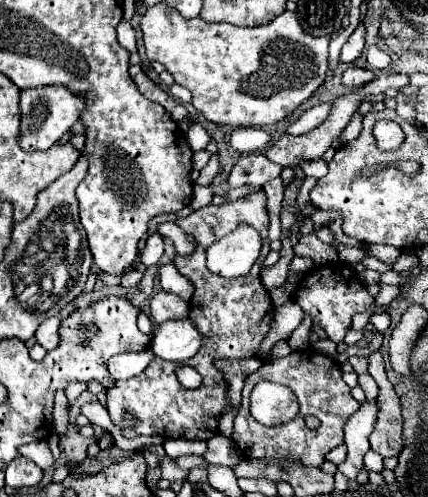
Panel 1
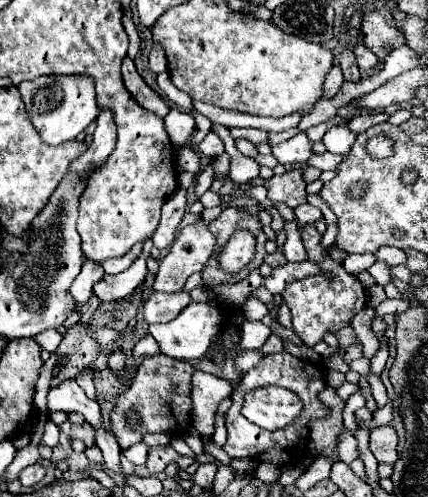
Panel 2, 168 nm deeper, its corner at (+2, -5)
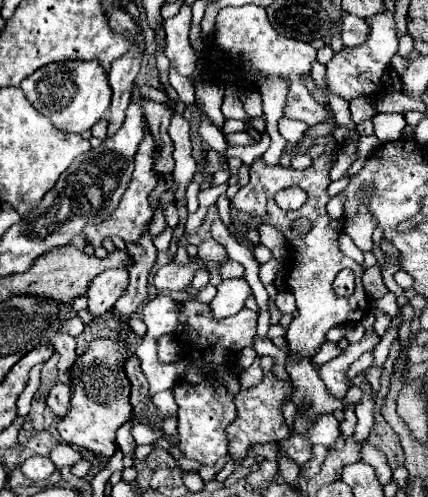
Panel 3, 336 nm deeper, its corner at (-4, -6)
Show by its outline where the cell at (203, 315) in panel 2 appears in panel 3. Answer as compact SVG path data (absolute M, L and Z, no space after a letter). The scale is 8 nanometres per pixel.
M232 278L232 280L222 280L216 286L216 296L210 302L214 318L224 318L240 312L244 308L246 298L252 294L252 288L244 278Z

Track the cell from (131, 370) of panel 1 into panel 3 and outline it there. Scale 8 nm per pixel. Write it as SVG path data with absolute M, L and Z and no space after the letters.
M32 456L20 464L20 472L30 480L46 480L54 472L54 464L46 456Z

